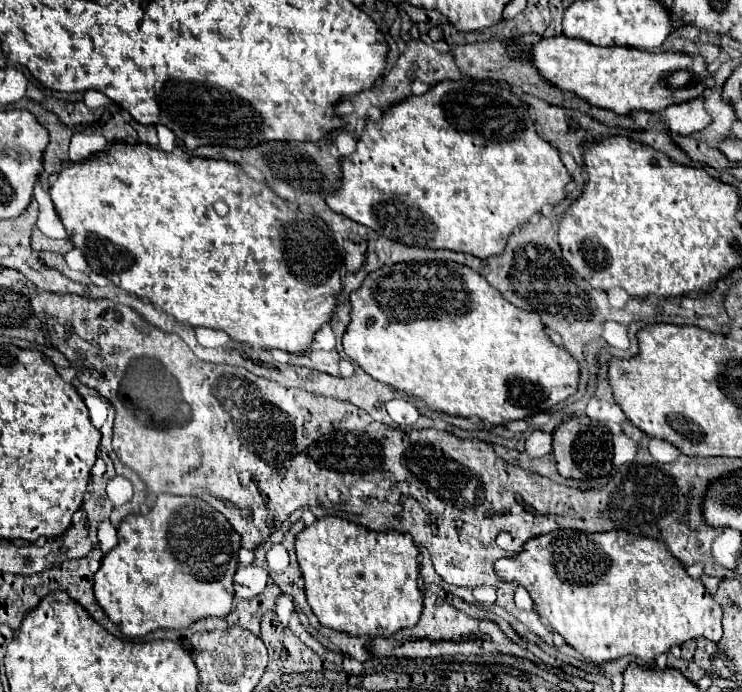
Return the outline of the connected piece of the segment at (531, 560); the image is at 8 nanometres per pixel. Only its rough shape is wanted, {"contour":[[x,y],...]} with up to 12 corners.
{"contour":[[553,530],[495,562],[593,662],[721,640],[665,542]]}

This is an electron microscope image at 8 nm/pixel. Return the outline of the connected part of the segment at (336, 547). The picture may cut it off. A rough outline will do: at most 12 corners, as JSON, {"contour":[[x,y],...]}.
{"contour":[[323,516],[297,534],[321,626],[389,638],[419,622],[411,534]]}

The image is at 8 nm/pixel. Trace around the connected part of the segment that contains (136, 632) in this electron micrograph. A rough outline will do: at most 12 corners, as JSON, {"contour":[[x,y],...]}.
{"contour":[[199,498],[127,516],[95,574],[125,636],[223,618],[241,538]]}

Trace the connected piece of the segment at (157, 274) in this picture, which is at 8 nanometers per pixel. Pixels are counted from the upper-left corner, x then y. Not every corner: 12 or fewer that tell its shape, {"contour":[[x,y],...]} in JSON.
{"contour":[[115,142],[49,194],[93,270],[301,354],[329,226],[233,162]]}

